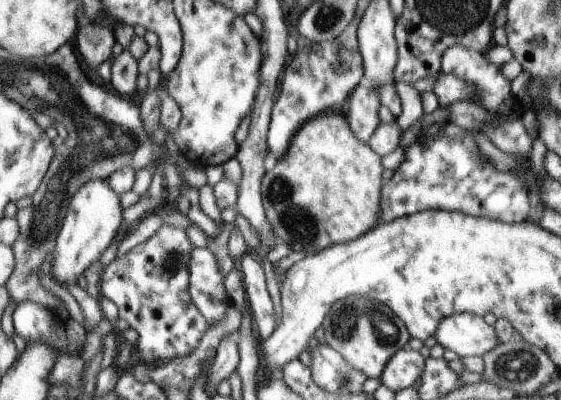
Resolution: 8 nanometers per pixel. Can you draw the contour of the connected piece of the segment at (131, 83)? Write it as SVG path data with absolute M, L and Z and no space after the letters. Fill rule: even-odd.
M125 48L114 58L111 72L111 84L122 96L132 96L138 88L139 60Z

